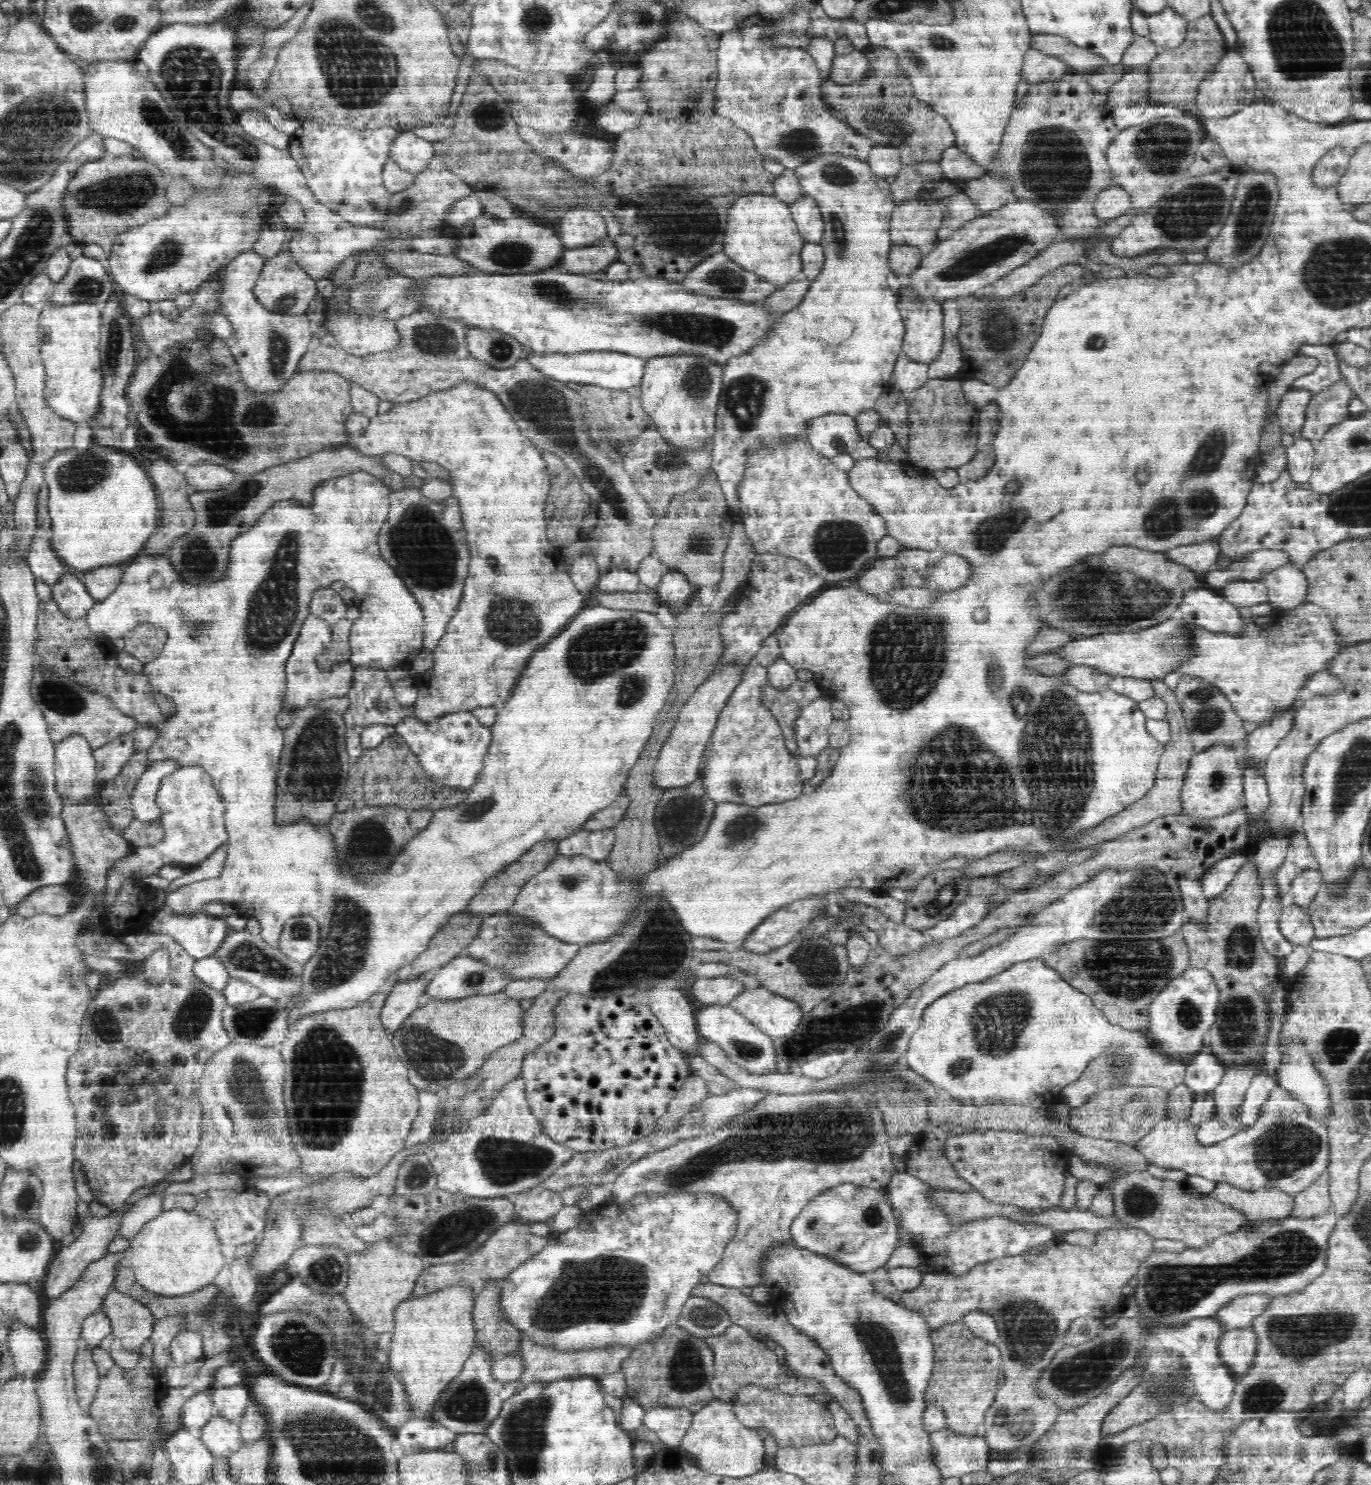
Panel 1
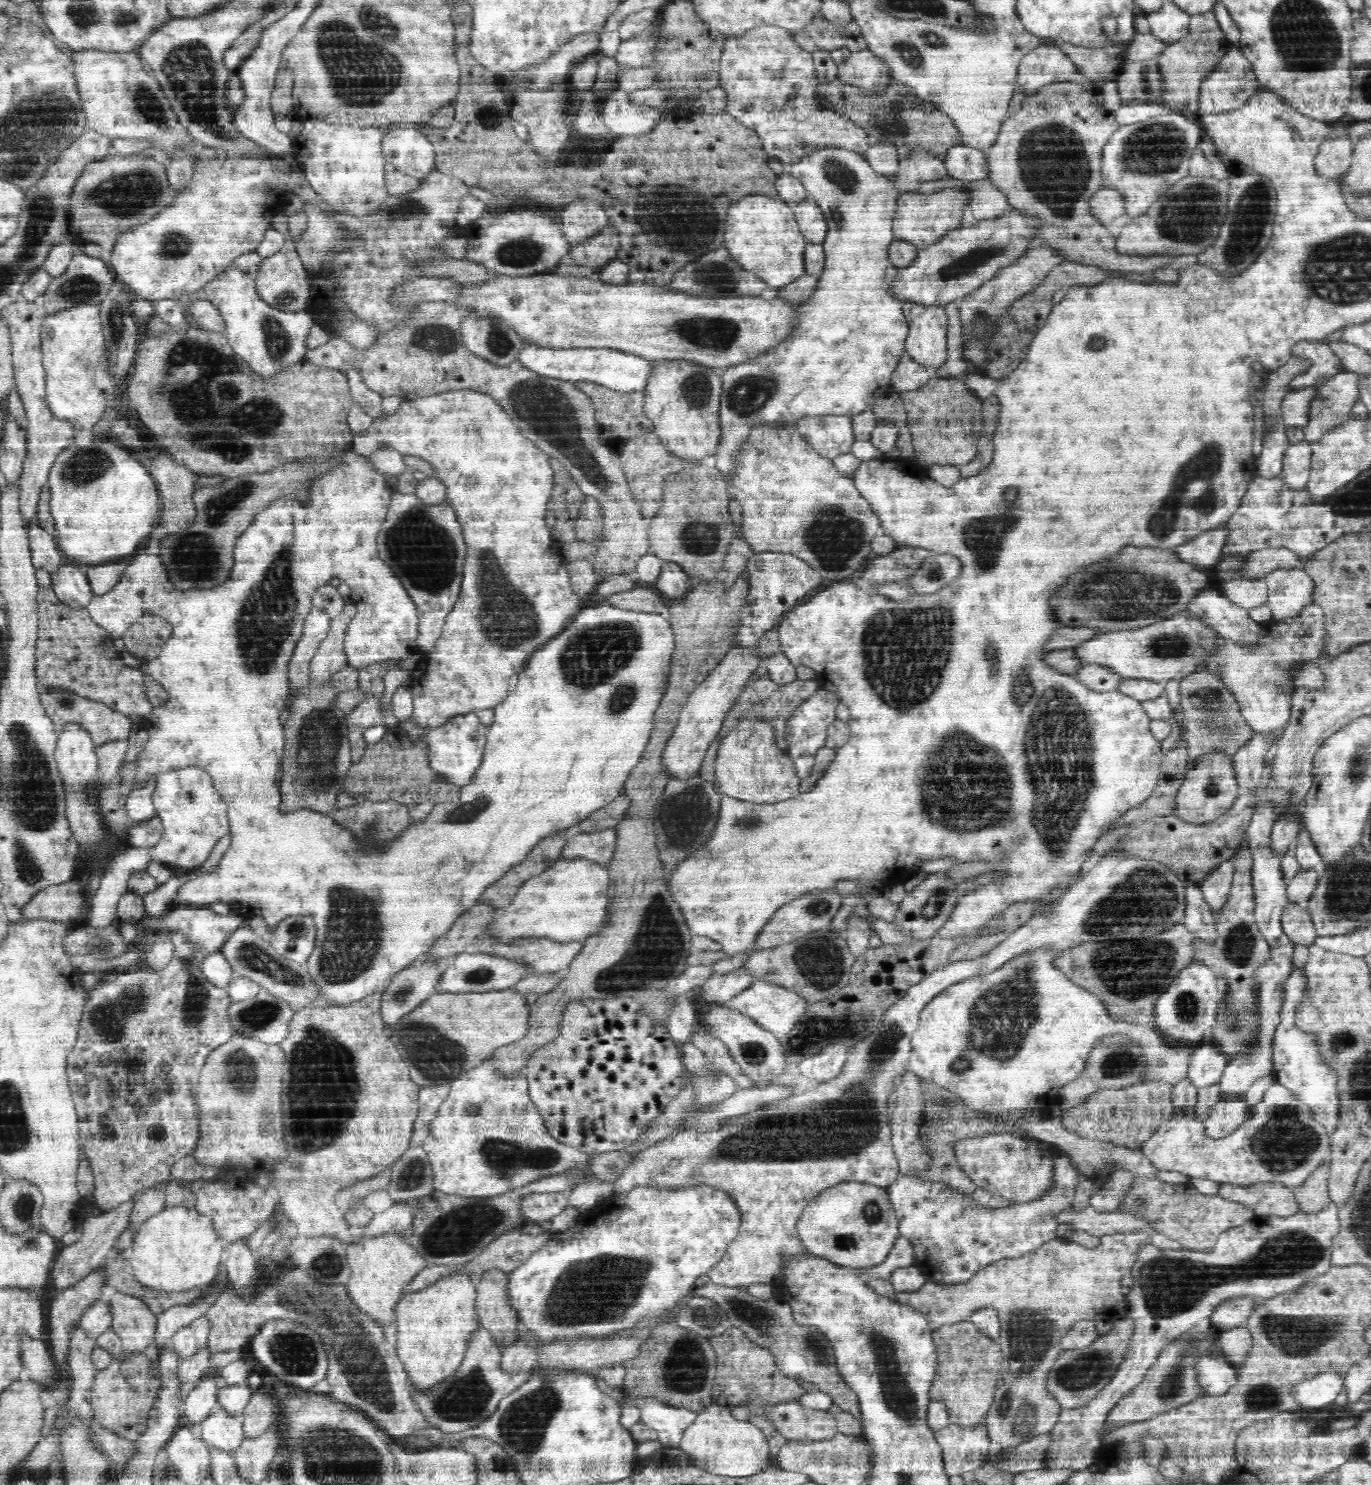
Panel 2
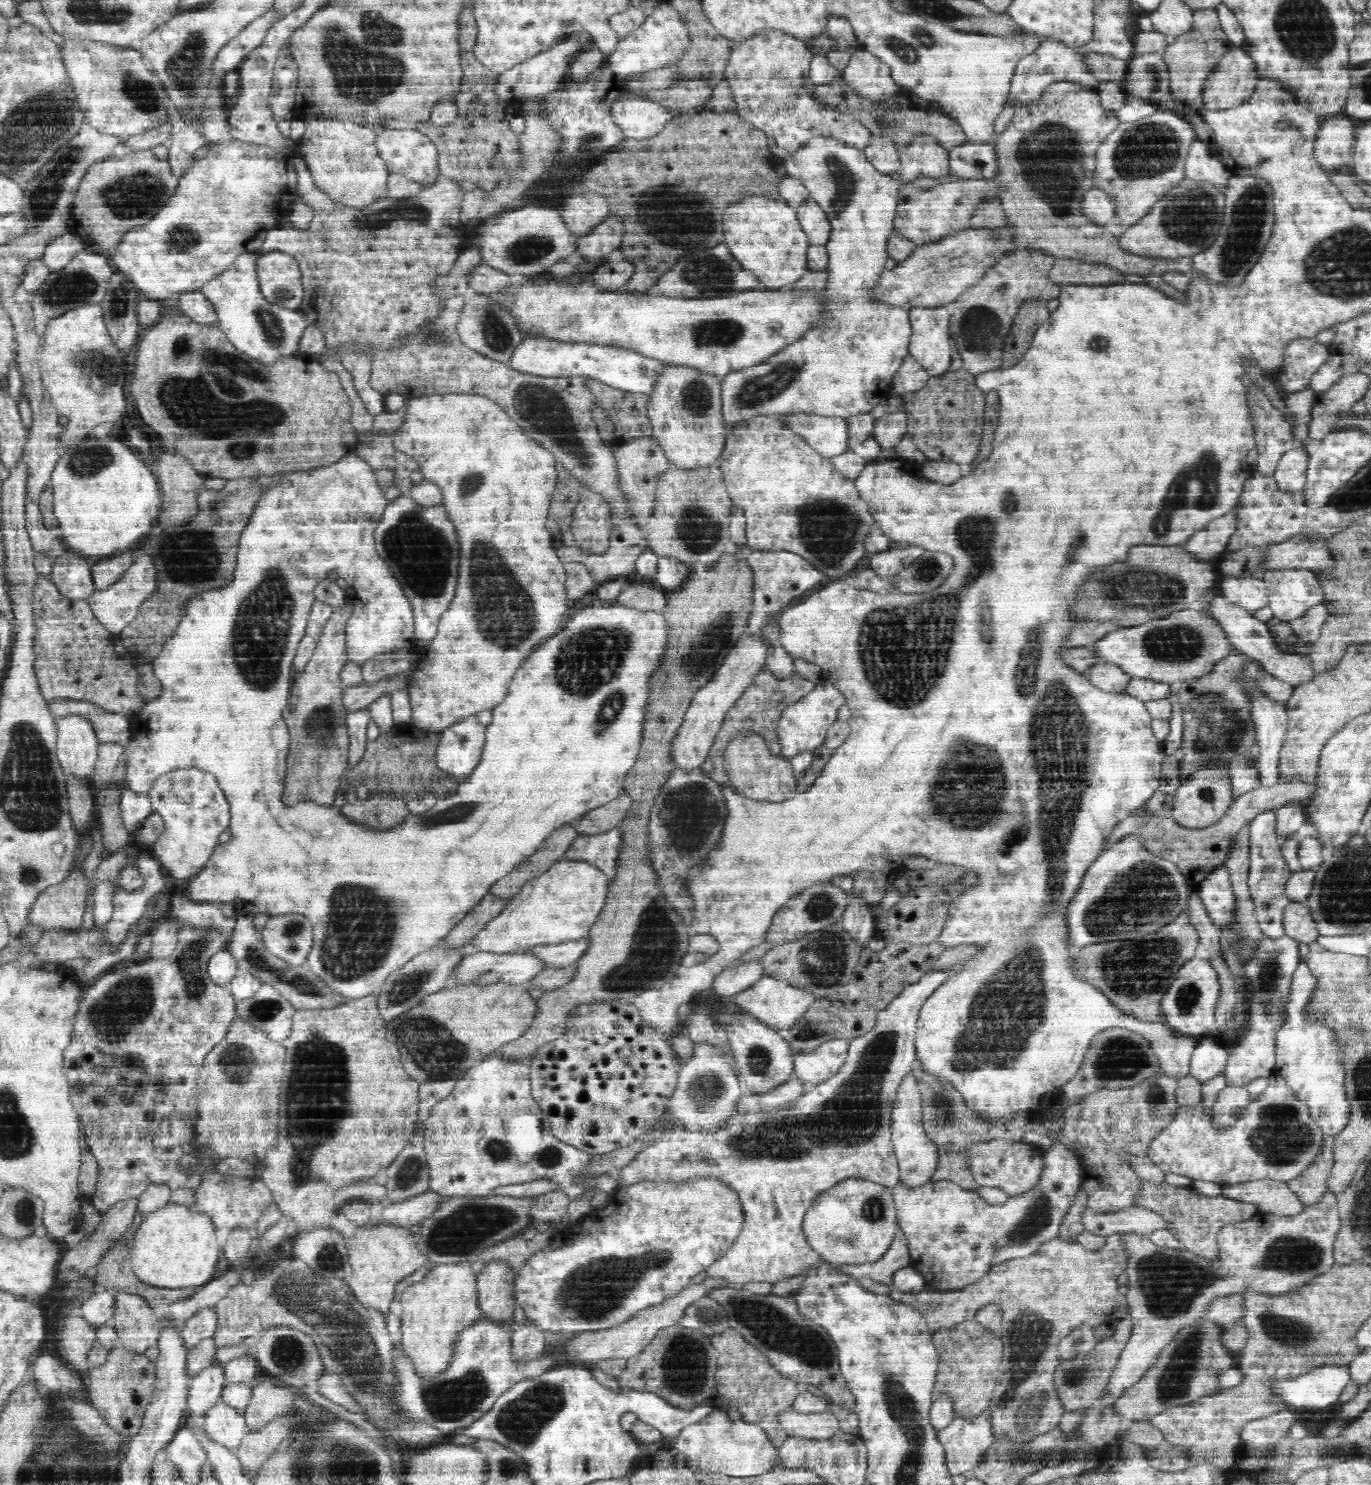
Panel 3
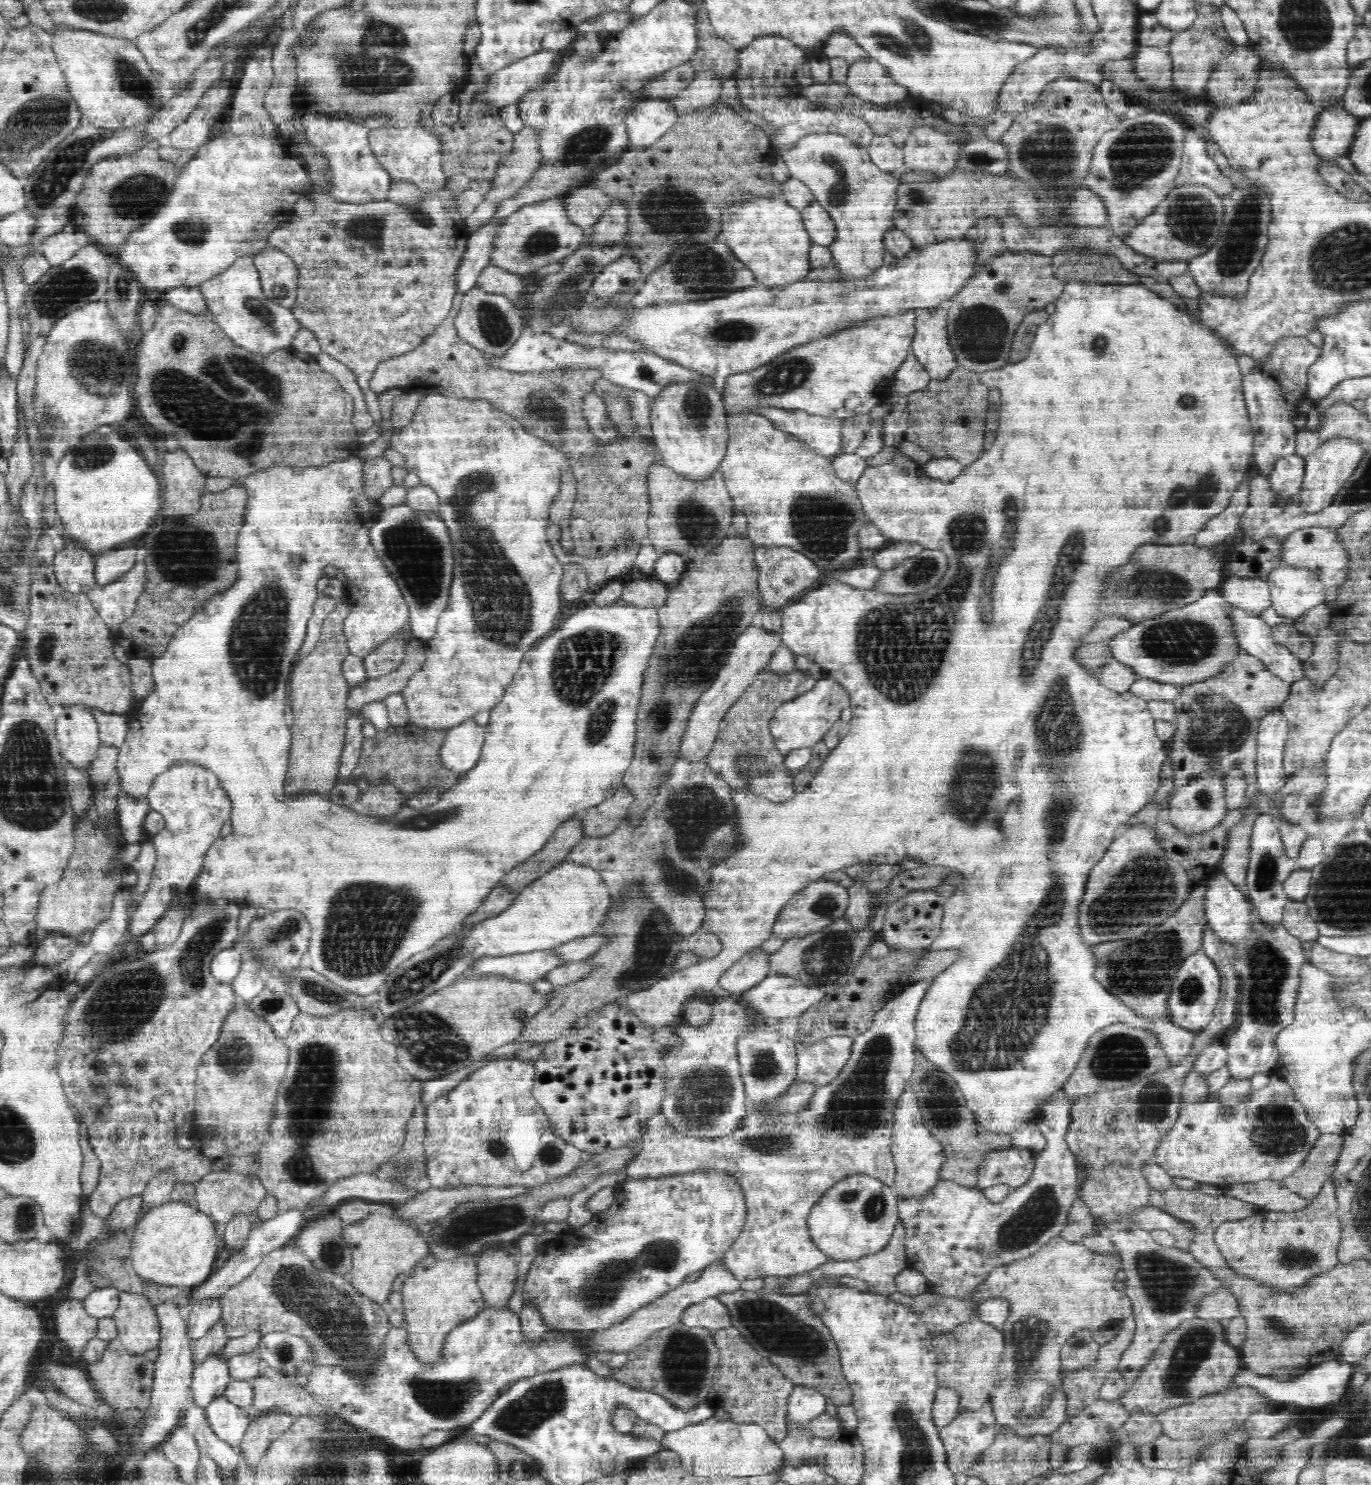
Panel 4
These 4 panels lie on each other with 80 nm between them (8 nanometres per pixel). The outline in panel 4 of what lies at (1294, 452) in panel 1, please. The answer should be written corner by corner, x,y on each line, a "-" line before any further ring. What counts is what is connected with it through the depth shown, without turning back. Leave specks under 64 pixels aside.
1298,455
1279,460
1272,472
1268,472
1268,491
1272,493
1269,502
1272,507
1283,507
1298,496
1303,479
1305,461

